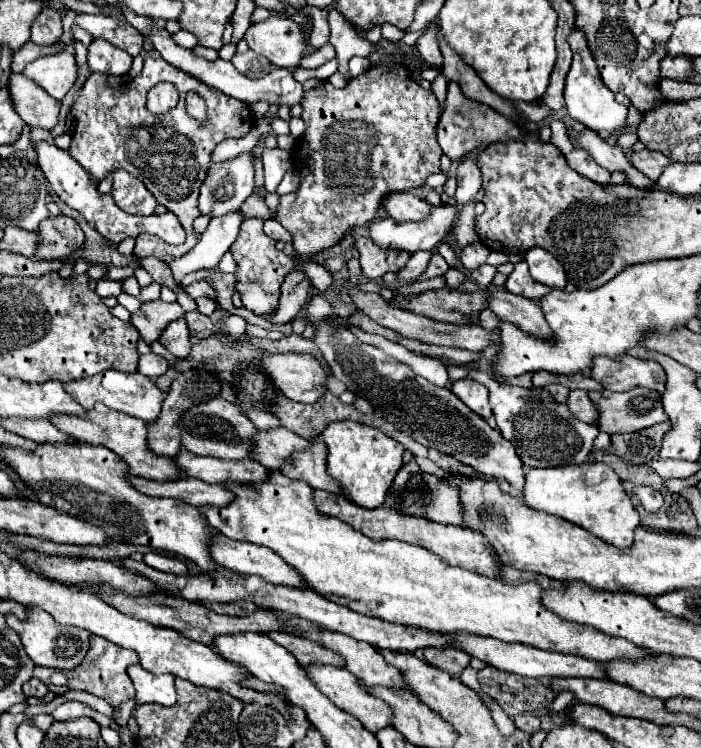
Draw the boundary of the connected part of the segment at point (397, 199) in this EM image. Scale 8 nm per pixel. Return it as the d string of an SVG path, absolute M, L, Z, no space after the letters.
M408 191L402 193L388 193L382 201L386 213L394 221L420 221L430 211L430 203L414 197Z

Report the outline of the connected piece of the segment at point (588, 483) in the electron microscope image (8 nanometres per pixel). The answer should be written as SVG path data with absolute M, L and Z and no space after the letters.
M584 463L556 469L530 469L524 483L524 503L538 511L552 513L590 531L604 543L628 549L640 519L624 491L620 477L606 463Z

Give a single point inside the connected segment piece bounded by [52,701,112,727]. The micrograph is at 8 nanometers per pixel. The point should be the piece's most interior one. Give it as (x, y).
(74, 709)

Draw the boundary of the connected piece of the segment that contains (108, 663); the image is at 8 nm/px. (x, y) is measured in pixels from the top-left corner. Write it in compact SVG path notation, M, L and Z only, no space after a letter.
M90 637L90 649L82 661L82 665L78 665L76 669L68 671L66 677L68 677L68 683L64 687L56 687L50 683L48 675L50 671L44 669L44 667L38 667L38 671L34 671L34 677L38 677L52 693L64 693L68 689L84 689L84 691L90 691L98 697L102 697L104 701L108 701L112 707L128 701L134 697L134 685L130 681L130 677L126 675L126 667L132 665L132 663L138 663L136 659L136 653L134 651L128 651L124 647L116 647L114 643L108 643L106 639L100 639L100 637Z

